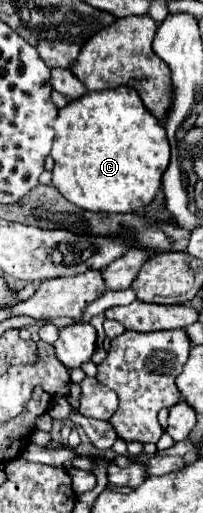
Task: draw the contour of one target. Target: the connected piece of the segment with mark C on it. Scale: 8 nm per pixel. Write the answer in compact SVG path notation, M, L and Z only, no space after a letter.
M120 86L118 90L86 92L74 102L70 100L64 108L60 108L54 130L56 136L52 142L52 158L56 164L52 170L52 182L66 200L92 212L138 212L154 200L162 174L168 168L170 146L164 126L144 108L142 98L134 88Z

